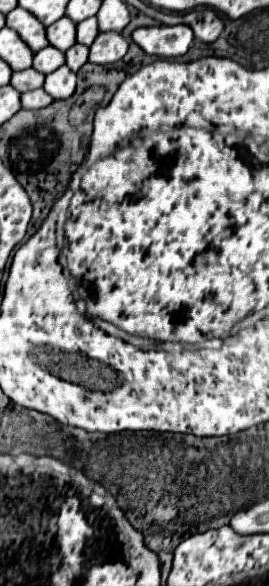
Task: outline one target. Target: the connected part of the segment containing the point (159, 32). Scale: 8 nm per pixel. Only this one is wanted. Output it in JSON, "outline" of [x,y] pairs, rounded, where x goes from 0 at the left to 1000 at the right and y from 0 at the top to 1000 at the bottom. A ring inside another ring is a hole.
{"outline":[[[558,44],[558,48],[506,48],[483,61],[543,92],[595,96],[595,99],[654,99],[684,96],[721,72],[721,58],[706,44]]]}

